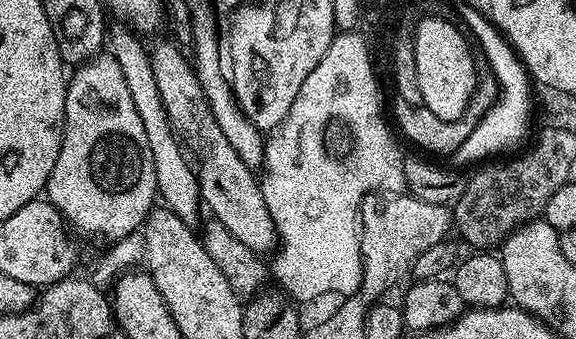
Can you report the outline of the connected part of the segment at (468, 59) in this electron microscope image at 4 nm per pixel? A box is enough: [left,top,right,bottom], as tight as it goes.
[414,17,478,121]

